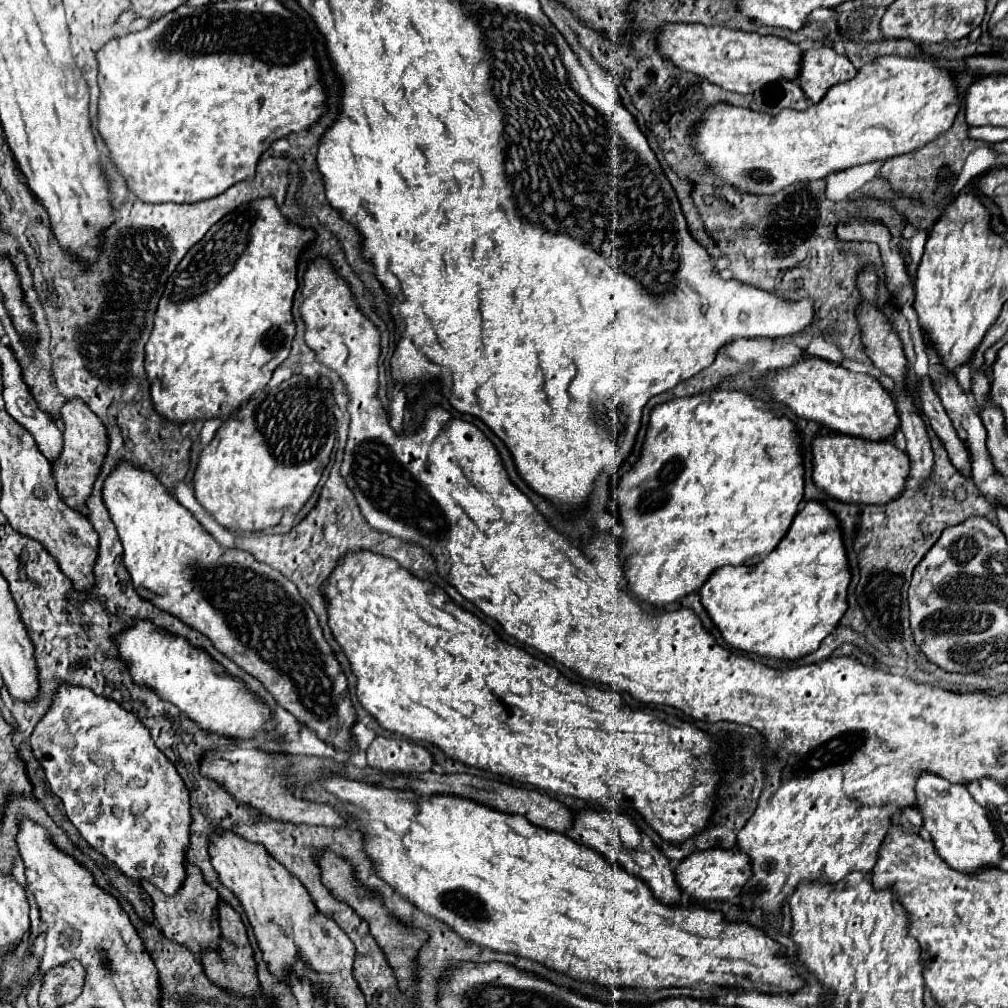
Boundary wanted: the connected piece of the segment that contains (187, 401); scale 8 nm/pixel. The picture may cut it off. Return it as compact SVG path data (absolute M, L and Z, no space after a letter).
M272 197L260 199L260 201L250 201L240 205L238 209L234 209L232 213L228 213L226 217L222 217L214 227L210 227L210 231L204 235L202 241L198 241L188 253L186 257L180 261L180 265L176 267L176 271L170 275L164 295L160 299L158 311L154 315L154 329L152 335L146 343L146 375L150 381L150 395L152 395L152 405L154 409L172 423L194 423L194 421L206 421L206 419L214 419L214 417L224 417L222 411L234 411L238 409L244 401L248 401L258 389L264 389L266 383L270 381L274 369L288 357L290 353L290 343L294 337L294 319L292 319L292 299L294 299L294 291L298 289L296 283L296 261L300 251L314 239L314 231L312 229L302 229L294 223L290 223L286 217L282 217L280 209L276 207Z

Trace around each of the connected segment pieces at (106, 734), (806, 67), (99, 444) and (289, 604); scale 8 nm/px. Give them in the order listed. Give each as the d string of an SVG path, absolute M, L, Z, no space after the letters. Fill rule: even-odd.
M62 685L50 711L36 725L30 745L44 767L52 793L62 799L68 819L88 845L118 865L128 879L150 881L168 897L182 889L192 825L190 791L170 759L154 745L146 725L142 725L134 713L112 699L94 695L86 687Z
M832 45L812 47L802 53L798 83L812 103L818 103L824 93L834 85L848 81L856 75L856 67L846 55L840 55Z
M68 399L60 409L60 425L62 425L62 439L64 447L56 461L52 463L52 475L56 479L56 487L60 497L72 507L78 509L88 499L96 475L100 471L104 453L106 453L106 429L102 421L88 409L88 405L80 399Z
M130 461L118 463L106 477L102 499L122 541L124 565L134 587L142 591L156 607L166 609L212 639L220 653L236 661L236 665L240 665L252 677L260 679L266 691L270 691L274 699L298 721L304 721L306 727L312 729L322 741L336 745L340 751L350 751L348 737L356 713L348 695L348 683L330 645L322 637L316 615L300 597L296 585L276 569L256 561L246 551L222 547L196 521L196 517L184 505L180 505L172 493L168 493L168 489L154 477L152 471L138 469Z

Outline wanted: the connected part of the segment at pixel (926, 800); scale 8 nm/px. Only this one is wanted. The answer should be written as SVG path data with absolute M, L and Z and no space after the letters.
M920 773L916 779L916 809L924 819L924 829L930 833L936 853L954 869L974 873L980 867L996 867L1002 857L1002 839L992 829L988 809L978 805L966 785L958 785L958 793L950 793L956 785L936 773Z

